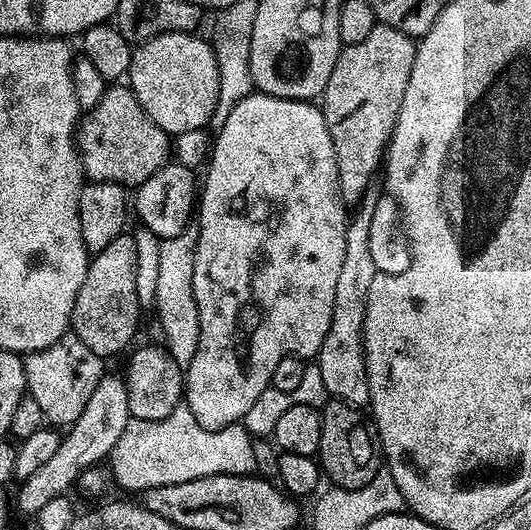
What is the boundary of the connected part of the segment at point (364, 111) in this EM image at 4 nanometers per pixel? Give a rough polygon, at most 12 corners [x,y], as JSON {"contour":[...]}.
{"contour":[[376,23],[340,48],[321,108],[339,194],[384,162],[416,38]]}

